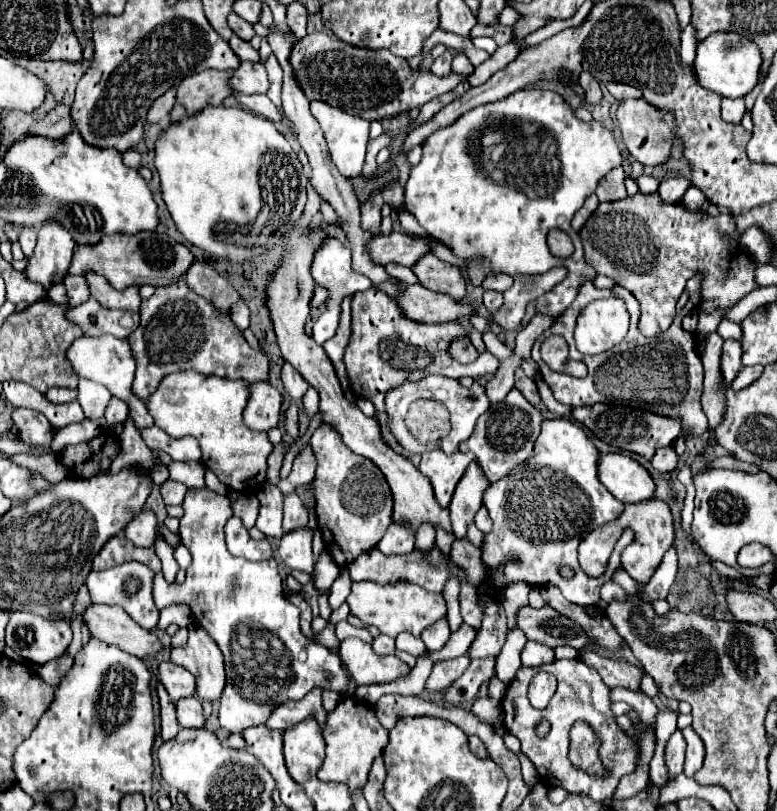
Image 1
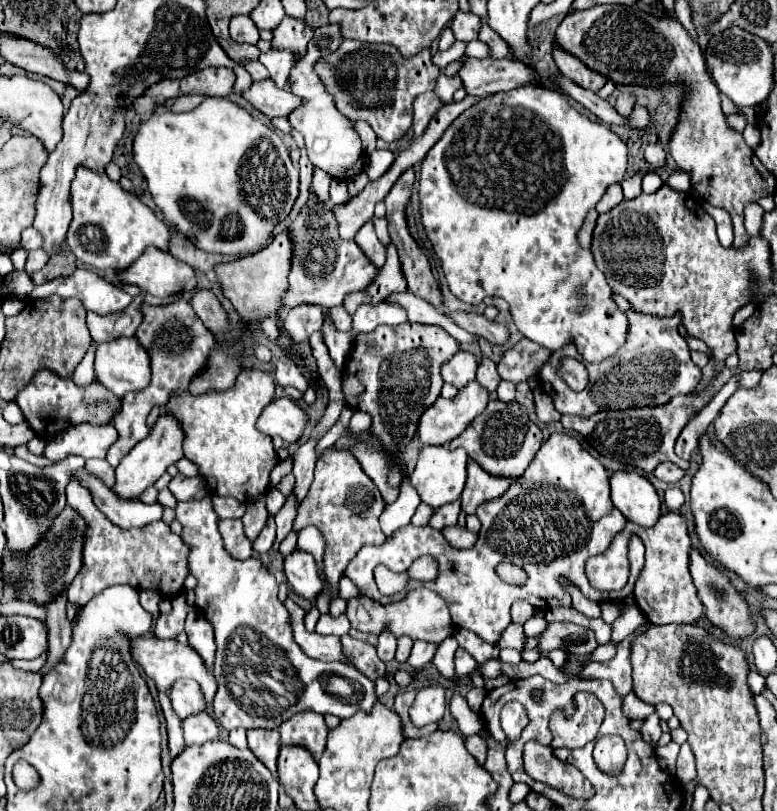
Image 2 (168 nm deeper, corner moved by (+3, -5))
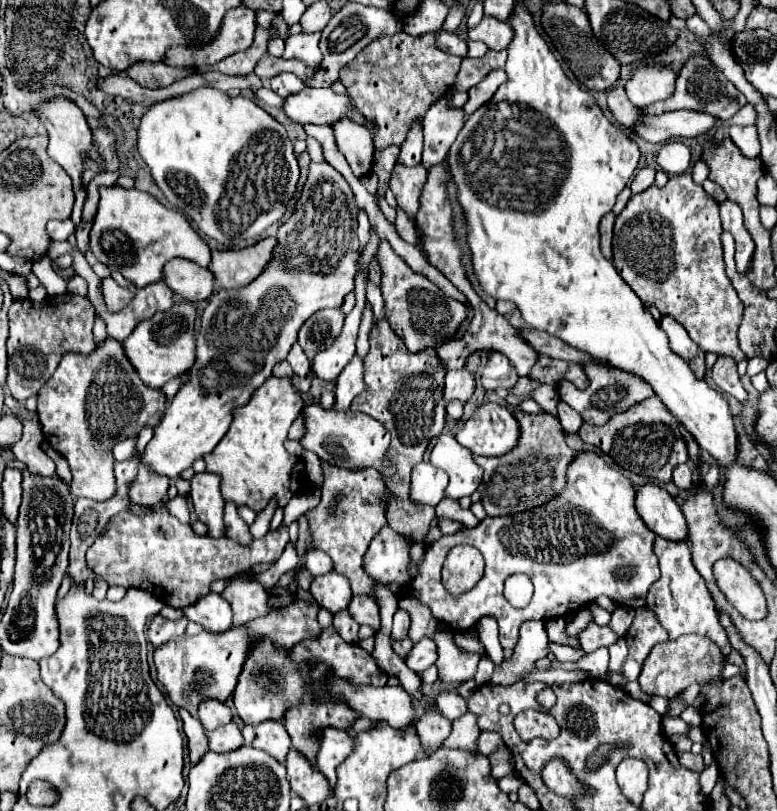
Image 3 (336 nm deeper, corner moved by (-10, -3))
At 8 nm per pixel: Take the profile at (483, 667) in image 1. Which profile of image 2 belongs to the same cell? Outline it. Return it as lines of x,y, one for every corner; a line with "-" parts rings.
492,657
492,659
488,659
486,663
478,665
478,673
484,675
484,677
498,677
498,675
502,673
500,665
502,665
502,661
500,661
498,657

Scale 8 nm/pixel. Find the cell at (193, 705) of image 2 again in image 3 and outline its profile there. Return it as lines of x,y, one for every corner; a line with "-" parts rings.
205,699
199,705
199,721
203,723
205,731
213,731
221,725
227,725
233,721
233,711
215,699

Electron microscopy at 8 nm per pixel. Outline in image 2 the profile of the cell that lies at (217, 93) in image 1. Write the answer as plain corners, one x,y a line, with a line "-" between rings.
202,69
180,81
180,91
184,95
200,93
214,97
228,97
234,89
234,73
230,69

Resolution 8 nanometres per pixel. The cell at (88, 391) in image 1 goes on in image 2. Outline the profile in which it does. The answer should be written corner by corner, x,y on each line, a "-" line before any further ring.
94,343
90,345
86,357
82,359
82,363
76,367
76,371
74,371
74,375
72,375
72,379
74,379
74,383
76,383
78,387
88,387
88,385
92,385
92,381
94,381
92,357
94,357

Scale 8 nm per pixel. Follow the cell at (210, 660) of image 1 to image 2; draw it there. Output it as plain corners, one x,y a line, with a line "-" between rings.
192,607
188,611
186,635
188,635
188,643
192,645
192,649
196,649
196,653
200,653
204,665
208,665
208,669
210,669
212,661
214,661
214,653
216,653
214,631
212,631
212,625
208,625
204,615
196,607

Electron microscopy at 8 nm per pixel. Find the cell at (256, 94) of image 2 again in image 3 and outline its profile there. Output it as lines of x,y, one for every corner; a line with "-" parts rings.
303,89
285,101
285,113
305,125
305,123
315,123
315,125
333,125
337,119
349,117
353,105
347,95
337,95
335,91
327,89

